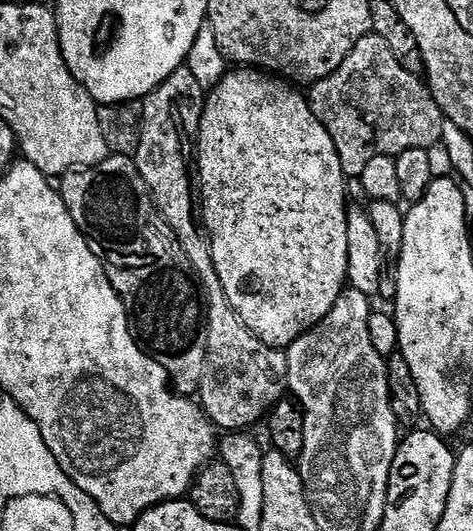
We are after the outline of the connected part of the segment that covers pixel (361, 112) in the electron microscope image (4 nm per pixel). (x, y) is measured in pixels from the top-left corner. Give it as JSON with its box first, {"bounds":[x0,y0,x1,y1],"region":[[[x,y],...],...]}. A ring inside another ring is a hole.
{"bounds":[309,34,445,178],"region":[[[374,34],[361,38],[361,42],[349,50],[349,58],[345,58],[329,78],[310,85],[309,103],[321,126],[329,130],[329,138],[333,138],[333,146],[337,146],[337,158],[341,158],[347,178],[358,178],[365,170],[365,162],[373,158],[397,157],[405,150],[428,149],[443,139],[445,117],[426,83],[395,57],[385,38]]]}

